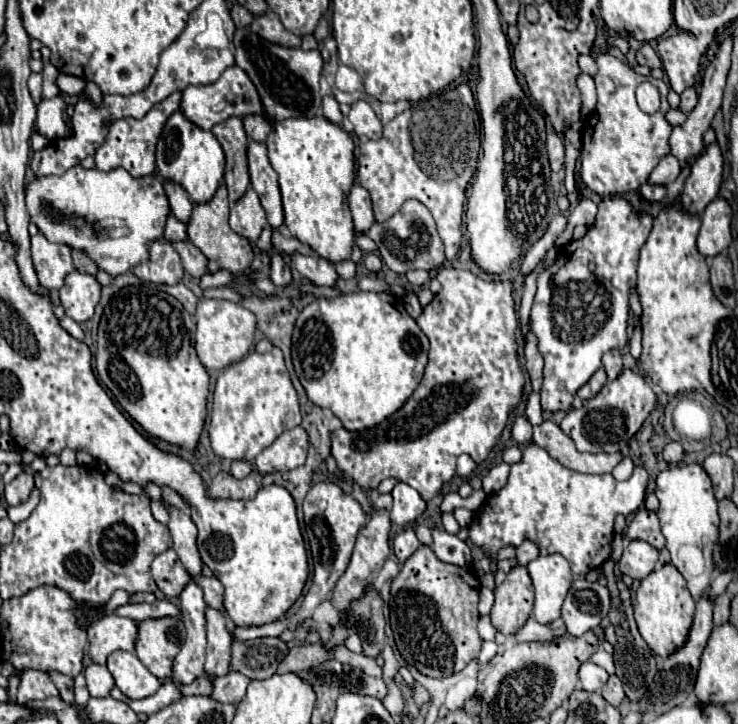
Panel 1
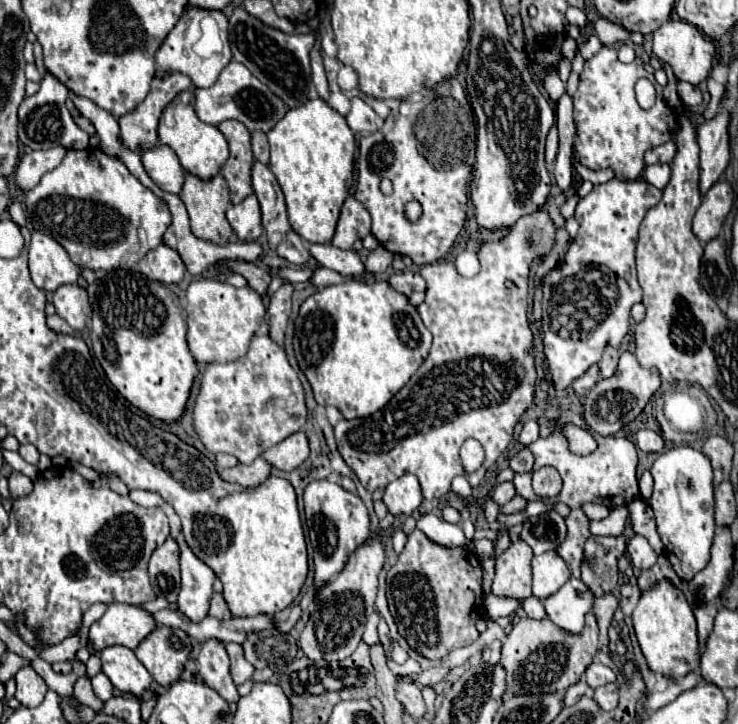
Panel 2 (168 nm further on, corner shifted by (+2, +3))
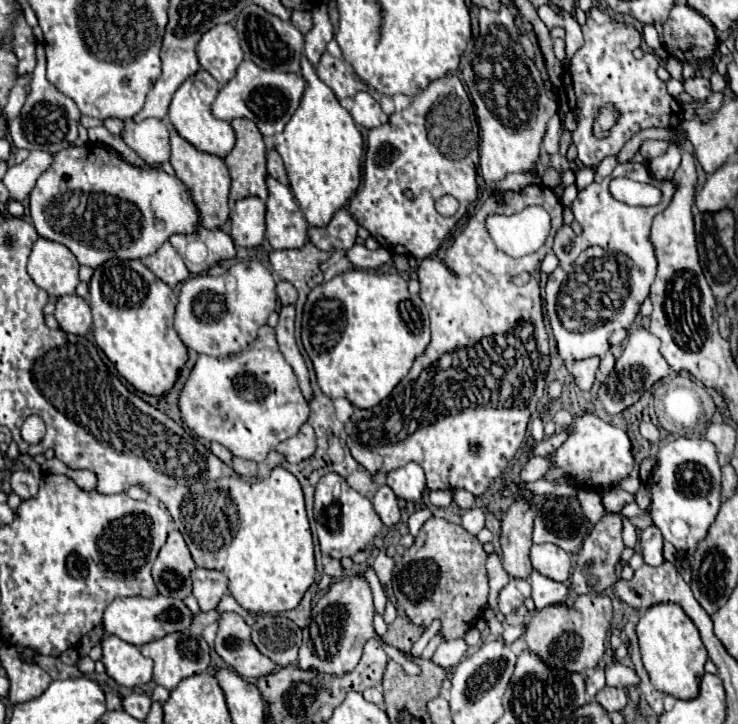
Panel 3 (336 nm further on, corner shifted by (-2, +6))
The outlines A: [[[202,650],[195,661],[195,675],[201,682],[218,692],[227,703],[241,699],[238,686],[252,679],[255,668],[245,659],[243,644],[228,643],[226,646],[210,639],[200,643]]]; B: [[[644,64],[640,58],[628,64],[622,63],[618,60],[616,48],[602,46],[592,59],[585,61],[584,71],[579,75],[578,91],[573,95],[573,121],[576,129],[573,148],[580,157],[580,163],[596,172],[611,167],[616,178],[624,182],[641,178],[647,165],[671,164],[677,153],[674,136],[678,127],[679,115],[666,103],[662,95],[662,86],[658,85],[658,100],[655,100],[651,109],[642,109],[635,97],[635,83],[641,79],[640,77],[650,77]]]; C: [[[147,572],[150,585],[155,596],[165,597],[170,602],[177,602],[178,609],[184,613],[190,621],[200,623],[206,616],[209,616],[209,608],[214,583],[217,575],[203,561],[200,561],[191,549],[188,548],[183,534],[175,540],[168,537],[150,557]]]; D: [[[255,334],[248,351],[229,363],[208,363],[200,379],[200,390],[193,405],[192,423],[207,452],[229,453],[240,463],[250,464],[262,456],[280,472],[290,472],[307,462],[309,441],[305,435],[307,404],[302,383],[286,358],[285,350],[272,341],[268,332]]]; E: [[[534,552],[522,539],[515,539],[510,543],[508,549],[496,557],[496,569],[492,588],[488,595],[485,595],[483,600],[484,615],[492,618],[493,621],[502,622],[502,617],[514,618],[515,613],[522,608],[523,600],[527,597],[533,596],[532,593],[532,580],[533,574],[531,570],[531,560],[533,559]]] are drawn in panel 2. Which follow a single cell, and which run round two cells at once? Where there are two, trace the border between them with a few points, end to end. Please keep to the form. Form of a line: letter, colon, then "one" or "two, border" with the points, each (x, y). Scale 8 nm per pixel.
A: two, border (225, 646), (225, 652), (229, 660), (229, 673), (237, 687)
B: two, border (673, 139), (666, 140), (650, 148), (643, 155), (643, 161), (646, 165)
C: two, border (176, 540), (179, 547), (180, 565), (180, 586), (176, 592), (176, 600)
D: two, border (303, 429), (289, 434), (268, 447), (260, 455)
E: two, border (490, 592), (506, 596), (522, 600)

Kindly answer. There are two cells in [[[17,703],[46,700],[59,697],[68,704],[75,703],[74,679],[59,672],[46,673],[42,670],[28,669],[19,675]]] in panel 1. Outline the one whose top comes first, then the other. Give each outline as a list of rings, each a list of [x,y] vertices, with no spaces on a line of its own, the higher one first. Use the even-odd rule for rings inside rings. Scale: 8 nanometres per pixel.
[[[28,669],[19,675],[20,685],[17,691],[17,703],[27,704],[27,702],[46,700],[48,698],[60,697],[58,688],[48,673],[42,670]]]
[[[50,672],[48,673],[48,676],[50,676],[50,679],[54,682],[56,688],[58,688],[60,693],[59,698],[62,698],[62,700],[68,704],[75,703],[74,679],[70,676],[60,674],[59,672]]]

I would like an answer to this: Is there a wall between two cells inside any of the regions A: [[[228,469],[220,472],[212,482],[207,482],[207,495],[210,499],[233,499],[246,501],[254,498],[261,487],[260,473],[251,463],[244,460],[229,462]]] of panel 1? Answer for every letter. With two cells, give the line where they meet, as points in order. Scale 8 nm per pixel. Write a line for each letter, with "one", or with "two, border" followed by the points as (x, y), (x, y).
A: two, border (227, 470), (236, 478), (243, 478), (253, 470)

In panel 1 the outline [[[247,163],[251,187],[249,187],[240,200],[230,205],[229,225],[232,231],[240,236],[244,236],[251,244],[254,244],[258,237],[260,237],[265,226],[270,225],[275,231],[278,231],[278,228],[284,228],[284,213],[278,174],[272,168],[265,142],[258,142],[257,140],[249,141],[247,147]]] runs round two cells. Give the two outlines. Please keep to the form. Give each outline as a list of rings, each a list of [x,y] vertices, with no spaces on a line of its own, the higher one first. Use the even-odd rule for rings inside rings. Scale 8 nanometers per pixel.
[[[249,141],[247,163],[251,188],[258,194],[260,203],[266,211],[268,225],[275,231],[278,231],[278,228],[284,228],[278,174],[272,168],[265,142]]]
[[[251,187],[240,200],[230,205],[229,225],[232,231],[247,238],[251,244],[257,241],[263,228],[268,225],[266,211]]]

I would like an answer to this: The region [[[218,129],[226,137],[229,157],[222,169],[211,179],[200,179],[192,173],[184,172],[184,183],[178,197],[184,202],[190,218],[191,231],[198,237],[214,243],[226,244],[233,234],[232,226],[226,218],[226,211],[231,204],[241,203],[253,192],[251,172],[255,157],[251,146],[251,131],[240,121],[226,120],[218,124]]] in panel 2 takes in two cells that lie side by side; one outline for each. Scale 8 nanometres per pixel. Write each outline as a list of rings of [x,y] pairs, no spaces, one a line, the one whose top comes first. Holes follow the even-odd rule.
[[[226,120],[218,124],[226,137],[229,157],[219,173],[224,176],[231,204],[241,203],[253,192],[251,172],[255,157],[251,146],[251,131],[240,121]]]
[[[184,172],[184,183],[178,197],[186,206],[191,231],[195,237],[214,243],[226,244],[229,242],[230,235],[233,234],[232,226],[226,218],[226,211],[231,206],[230,193],[221,173],[217,173],[215,177],[205,180],[192,175],[192,173]]]

